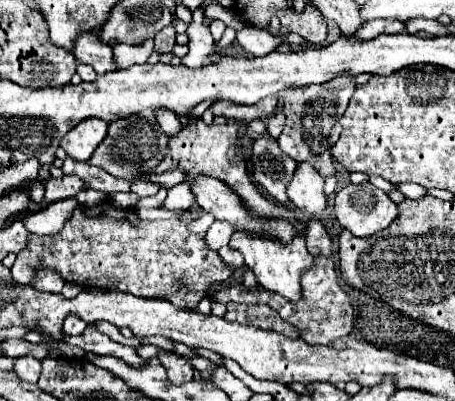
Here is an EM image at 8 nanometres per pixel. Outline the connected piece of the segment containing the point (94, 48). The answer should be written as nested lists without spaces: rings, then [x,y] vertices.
[[[83,33],[83,35],[79,35],[73,53],[75,53],[77,63],[87,63],[87,65],[91,65],[97,75],[105,75],[107,71],[119,69],[119,67],[115,65],[111,47],[103,45],[93,33]]]

